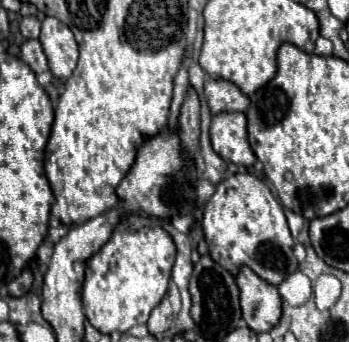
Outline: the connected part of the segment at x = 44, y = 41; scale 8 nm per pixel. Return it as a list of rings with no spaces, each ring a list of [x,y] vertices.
[[[46,18],[42,22],[40,44],[54,78],[66,82],[78,62],[78,44],[70,28],[58,18]]]

